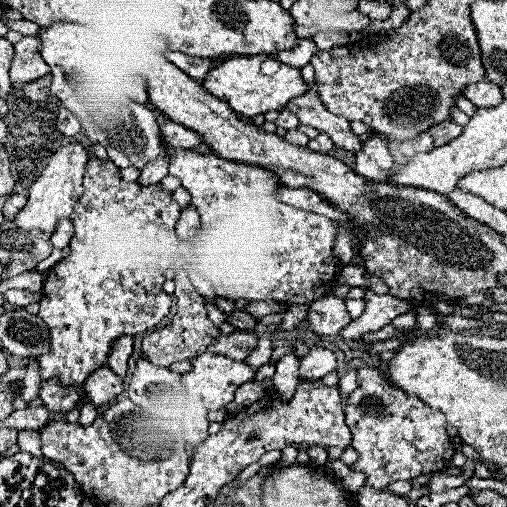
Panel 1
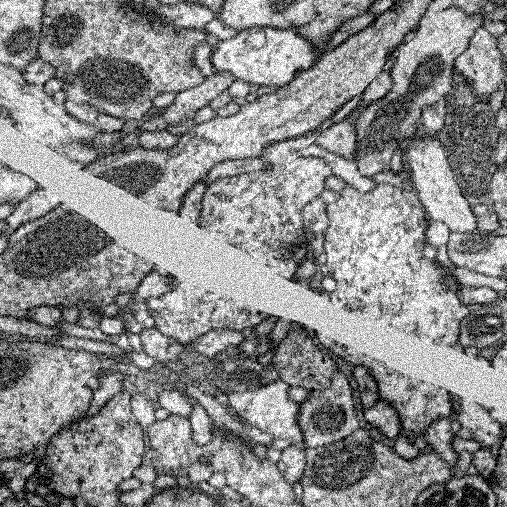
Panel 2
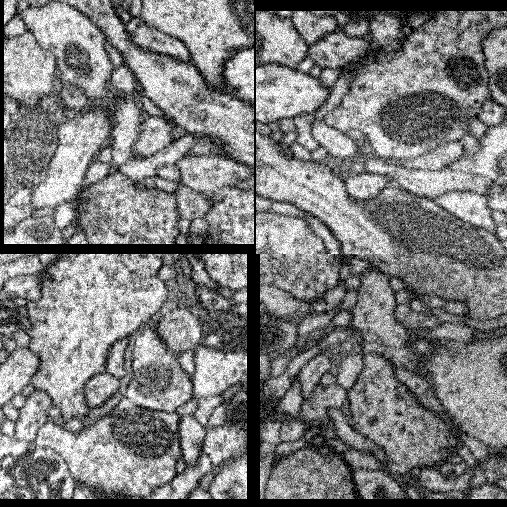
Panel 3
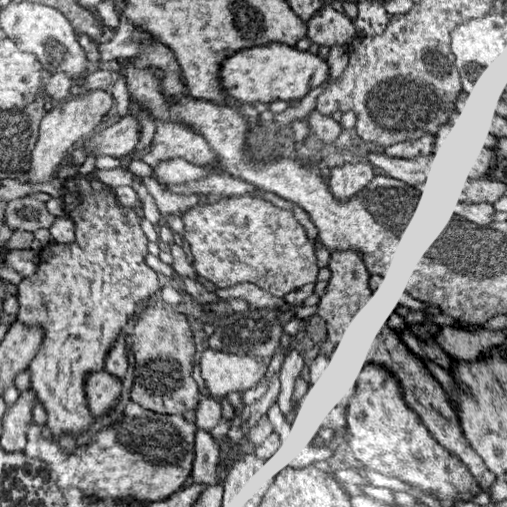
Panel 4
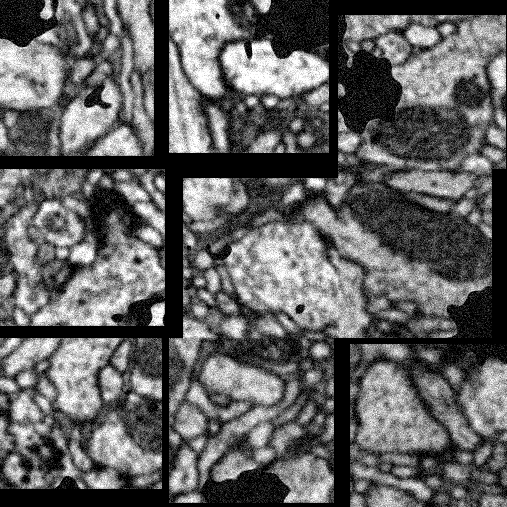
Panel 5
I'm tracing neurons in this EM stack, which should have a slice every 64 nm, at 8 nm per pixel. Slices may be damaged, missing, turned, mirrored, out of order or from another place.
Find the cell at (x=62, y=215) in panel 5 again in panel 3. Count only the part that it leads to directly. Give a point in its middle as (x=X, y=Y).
(x=37, y=235)

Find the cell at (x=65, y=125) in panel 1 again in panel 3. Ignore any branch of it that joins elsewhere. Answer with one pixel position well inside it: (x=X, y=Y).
(x=74, y=100)

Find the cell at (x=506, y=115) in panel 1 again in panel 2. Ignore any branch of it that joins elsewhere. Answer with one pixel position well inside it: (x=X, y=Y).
(x=38, y=120)

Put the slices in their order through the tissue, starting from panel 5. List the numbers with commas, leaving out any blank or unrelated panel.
5, 4, 3, 2, 1

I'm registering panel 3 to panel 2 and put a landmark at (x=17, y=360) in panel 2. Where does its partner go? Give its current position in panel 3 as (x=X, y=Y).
(x=499, y=350)

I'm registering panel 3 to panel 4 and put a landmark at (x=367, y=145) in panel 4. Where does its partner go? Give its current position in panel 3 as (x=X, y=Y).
(x=380, y=159)

